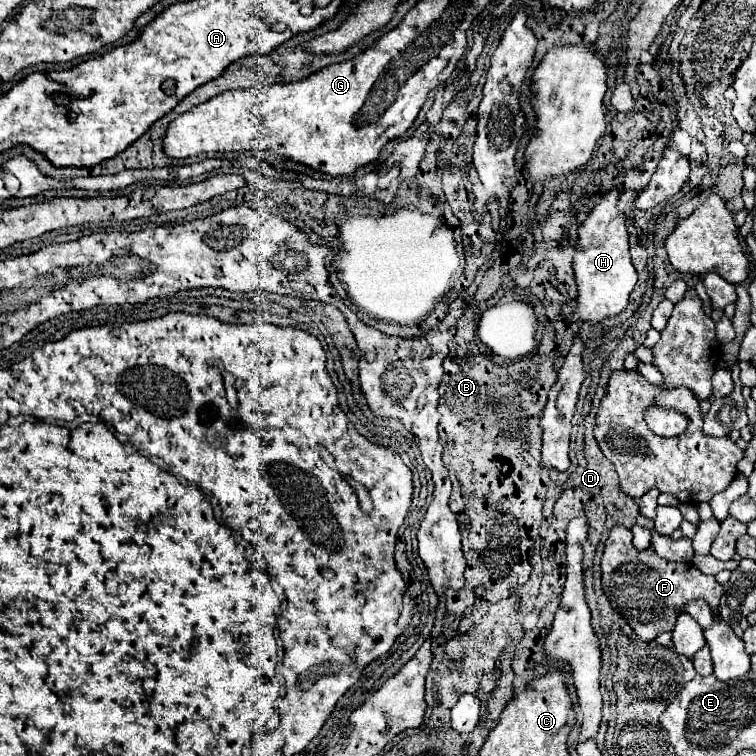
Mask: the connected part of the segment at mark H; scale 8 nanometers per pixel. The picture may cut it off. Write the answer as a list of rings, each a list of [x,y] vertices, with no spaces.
[[[612,190],[600,198],[594,210],[578,228],[578,242],[574,254],[574,280],[578,286],[574,320],[580,322],[600,322],[610,316],[618,316],[630,298],[636,284],[636,268],[630,262],[628,252],[628,232],[624,224],[624,214],[616,206],[618,190]]]

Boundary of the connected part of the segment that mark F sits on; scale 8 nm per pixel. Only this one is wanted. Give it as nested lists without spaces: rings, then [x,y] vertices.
[[[614,526],[602,554],[602,588],[612,608],[632,626],[644,642],[662,632],[672,632],[682,608],[692,600],[704,600],[712,614],[718,616],[722,586],[714,576],[702,574],[692,562],[670,562],[660,558],[654,548],[644,552],[632,546],[632,532],[626,526]]]

